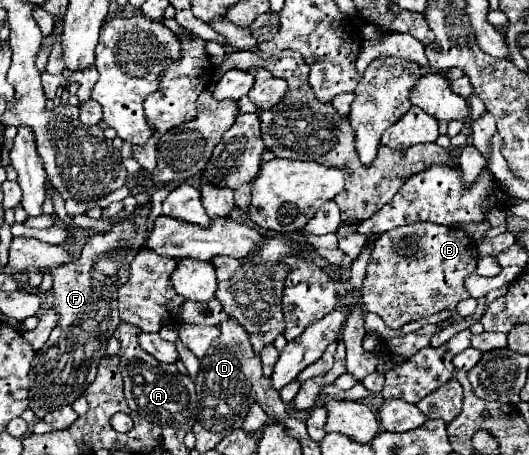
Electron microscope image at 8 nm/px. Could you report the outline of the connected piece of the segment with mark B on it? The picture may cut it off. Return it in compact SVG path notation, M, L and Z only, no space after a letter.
M424 221L396 227L394 231L386 231L384 235L380 235L374 243L368 275L364 279L362 293L360 293L360 305L364 311L372 311L380 315L390 329L400 329L410 321L418 321L422 317L430 317L440 311L454 311L460 301L470 297L470 293L464 287L464 279L476 273L476 263L478 263L476 245L464 229L444 227L436 223L424 223Z

